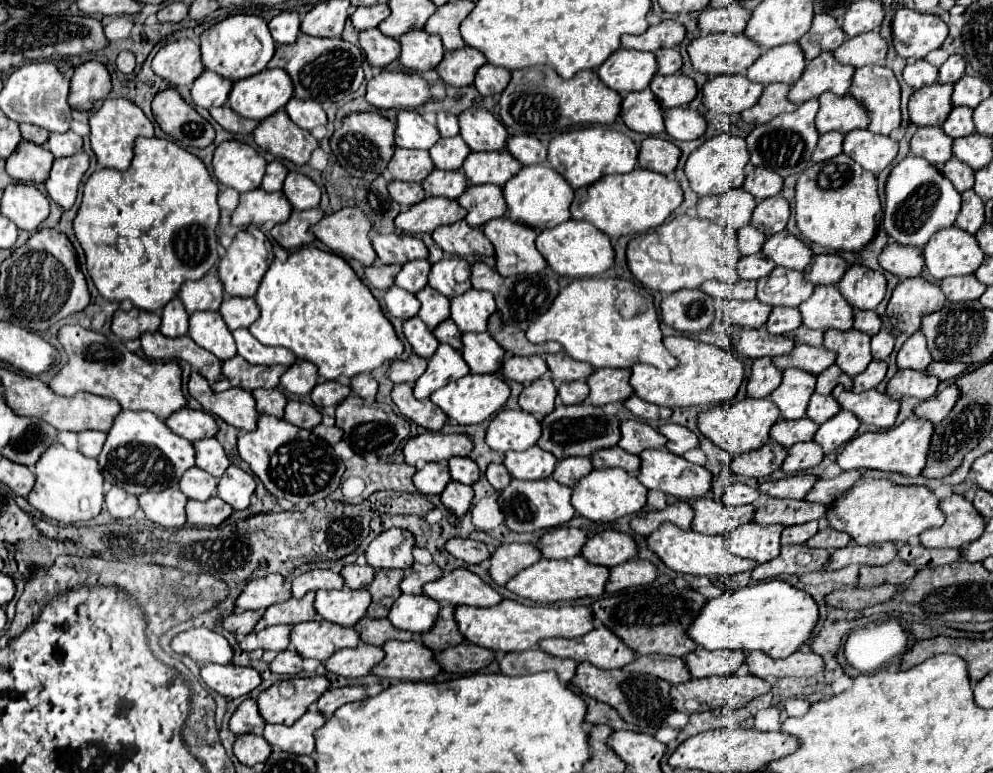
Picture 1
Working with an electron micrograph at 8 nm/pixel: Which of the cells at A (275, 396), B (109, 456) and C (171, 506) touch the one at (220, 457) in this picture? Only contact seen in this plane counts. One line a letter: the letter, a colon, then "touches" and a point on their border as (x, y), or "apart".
A: apart
B: touches (194, 453)
C: apart

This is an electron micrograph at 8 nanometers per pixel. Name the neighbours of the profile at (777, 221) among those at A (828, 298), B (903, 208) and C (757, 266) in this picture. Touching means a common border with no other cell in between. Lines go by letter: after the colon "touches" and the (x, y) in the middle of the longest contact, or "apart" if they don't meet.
A: apart
B: apart
C: apart

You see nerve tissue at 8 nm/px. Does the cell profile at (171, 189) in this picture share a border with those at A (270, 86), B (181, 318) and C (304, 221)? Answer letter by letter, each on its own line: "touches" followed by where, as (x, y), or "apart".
A: apart
B: touches (169, 300)
C: apart

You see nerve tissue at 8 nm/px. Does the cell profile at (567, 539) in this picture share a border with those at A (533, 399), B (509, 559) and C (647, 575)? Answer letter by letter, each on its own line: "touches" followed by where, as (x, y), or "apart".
A: apart
B: touches (538, 549)
C: apart

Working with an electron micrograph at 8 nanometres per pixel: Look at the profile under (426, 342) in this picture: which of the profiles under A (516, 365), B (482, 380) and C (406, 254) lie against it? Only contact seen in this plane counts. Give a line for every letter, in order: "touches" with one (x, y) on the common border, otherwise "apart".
A: apart
B: apart
C: apart

